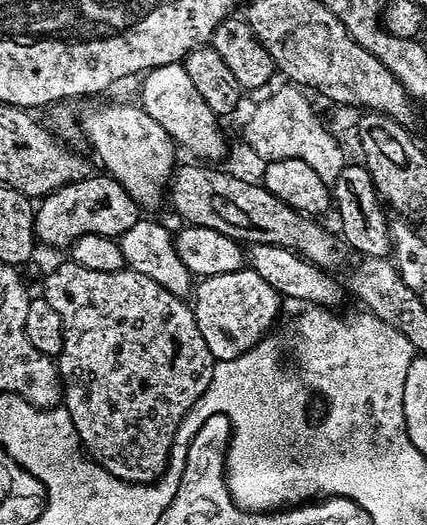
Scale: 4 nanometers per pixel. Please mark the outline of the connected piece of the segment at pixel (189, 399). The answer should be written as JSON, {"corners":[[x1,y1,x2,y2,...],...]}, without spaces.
{"corners":[[67,259,64,260,64,265,59,265,47,278,43,281,42,300,47,301,49,307,53,311,57,311,60,316,60,321,63,324,63,346,57,358,57,368,59,371,59,380,61,382,61,401,65,406,67,413,73,419,73,427,79,436,79,443,84,450,89,454,91,460,96,461,101,468,112,474,112,476,120,480,127,481,133,479,142,479,146,481,147,477,158,471,161,467,160,460,166,459,170,455,171,447,161,447,153,453,143,453,141,451,127,451,123,449,123,459,140,459,141,463,121,463,121,465,111,465,111,419,133,419,133,411,155,411,159,415,159,421,164,425,163,437,175,437,182,421,189,417,190,409,200,404,202,395,210,385,210,380,213,379,214,367,217,362,217,357,211,353,209,346,205,343,205,338,201,335,201,331,197,327,195,320,195,310,186,300,180,297,174,297,172,293,167,293,165,287,161,287,157,283,153,283,153,279,149,279,149,275,141,275,137,271,129,268,118,269,116,273,109,271,89,271,89,267,81,267,76,261]]}

